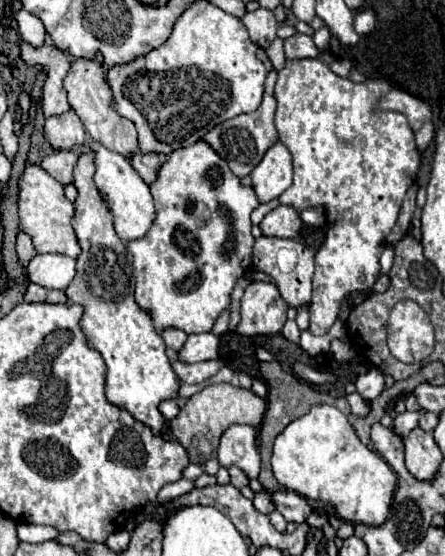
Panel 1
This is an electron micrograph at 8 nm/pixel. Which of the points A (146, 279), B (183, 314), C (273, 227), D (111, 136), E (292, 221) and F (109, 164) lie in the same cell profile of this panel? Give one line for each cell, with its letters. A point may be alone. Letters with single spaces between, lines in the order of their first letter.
A B
C E
D
F

